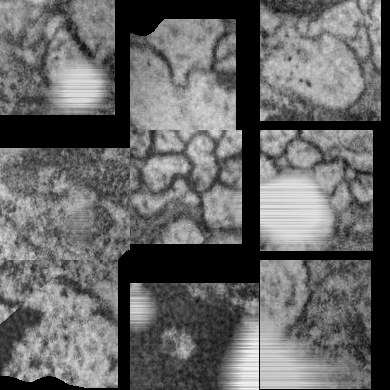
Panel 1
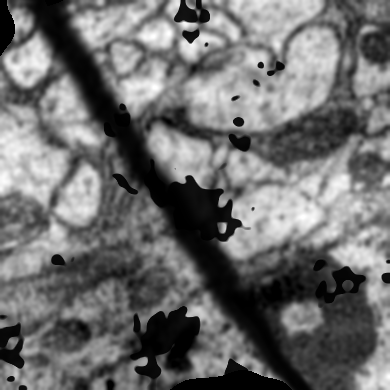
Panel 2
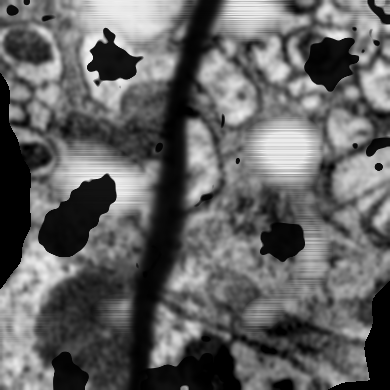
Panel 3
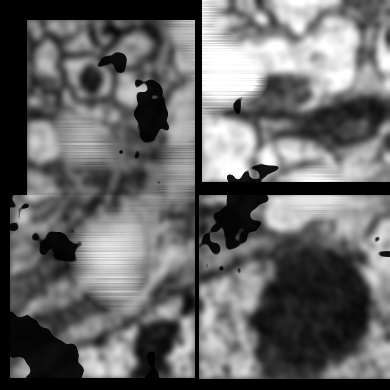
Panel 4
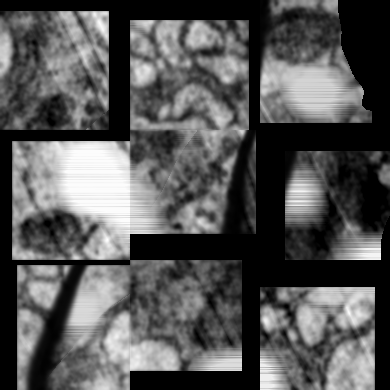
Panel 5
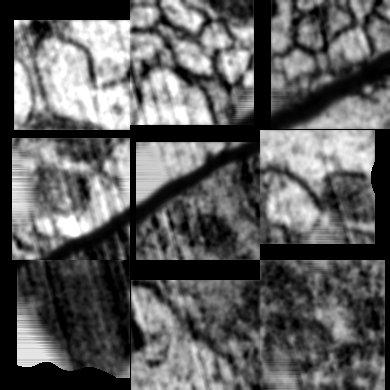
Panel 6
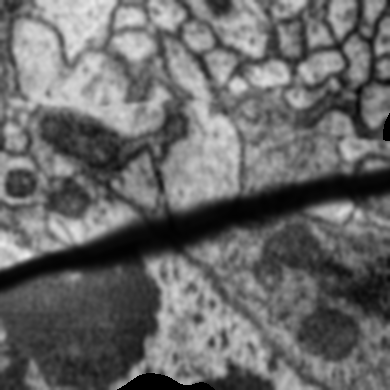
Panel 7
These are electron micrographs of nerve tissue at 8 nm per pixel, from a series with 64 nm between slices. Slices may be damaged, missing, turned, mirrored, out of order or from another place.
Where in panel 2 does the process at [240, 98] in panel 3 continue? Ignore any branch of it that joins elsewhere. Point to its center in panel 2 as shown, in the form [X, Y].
[131, 98]

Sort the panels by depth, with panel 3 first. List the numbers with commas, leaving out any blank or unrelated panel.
3, 4, 2, 1, 7, 6, 5

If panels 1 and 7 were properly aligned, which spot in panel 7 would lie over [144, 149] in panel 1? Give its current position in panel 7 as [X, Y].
[302, 48]

